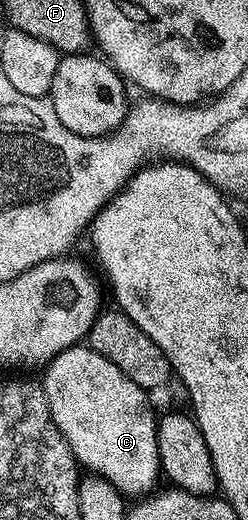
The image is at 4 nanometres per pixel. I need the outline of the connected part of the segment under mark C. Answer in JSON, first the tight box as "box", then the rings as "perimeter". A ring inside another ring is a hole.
{"box":[42,346,162,498],"perimeter":[[[73,346],[65,352],[59,352],[54,359],[47,361],[42,375],[50,414],[77,461],[83,467],[85,464],[89,473],[109,480],[125,497],[140,498],[151,493],[157,487],[156,479],[161,479],[162,469],[156,437],[158,416],[157,413],[152,413],[152,408],[148,405],[149,393],[126,378],[126,374],[122,374],[114,362],[102,358],[102,354],[87,346]]]}

